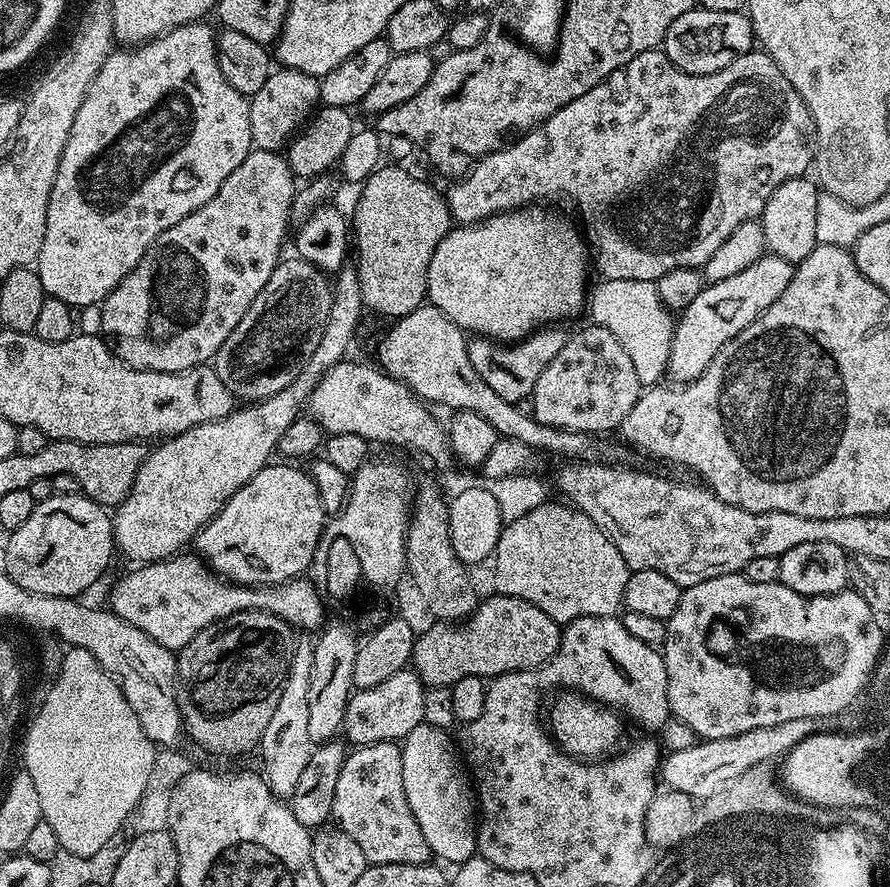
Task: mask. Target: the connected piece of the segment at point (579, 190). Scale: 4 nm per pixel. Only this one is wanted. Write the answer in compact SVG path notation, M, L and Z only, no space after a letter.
M651 48L642 54L638 54L634 58L630 58L630 62L625 68L619 68L611 72L601 84L594 86L590 90L586 90L586 94L582 94L582 98L574 98L574 102L570 102L566 106L559 108L554 114L550 114L550 118L546 118L541 122L539 128L532 128L525 136L512 143L504 145L496 152L491 152L489 156L481 156L475 161L476 164L467 169L466 174L461 175L455 181L456 185L452 189L447 189L446 199L448 209L452 215L453 221L457 225L467 226L469 224L479 224L481 220L489 220L492 216L498 216L502 212L515 212L517 208L526 208L535 205L537 202L548 202L544 200L569 200L570 203L576 204L576 208L580 211L579 223L582 225L583 235L586 237L587 243L590 245L591 251L595 253L594 268L601 273L599 274L606 280L650 280L657 281L662 278L662 274L670 274L670 270L678 270L679 268L695 268L703 269L704 263L710 258L710 254L714 254L714 250L718 250L718 246L722 246L722 242L726 242L726 238L730 238L730 234L734 230L738 230L738 226L742 226L742 222L747 220L755 220L763 212L766 202L770 198L770 194L774 194L774 190L778 190L778 186L782 186L782 182L786 182L790 178L798 178L805 175L813 167L814 153L816 151L816 123L810 114L810 110L806 106L806 102L802 102L802 98L798 94L798 90L794 90L794 86L790 86L790 82L786 78L786 74L782 74L782 70L778 70L778 66L774 62L774 58L770 58L767 52L763 50L753 50L742 54L738 58L734 58L734 62L730 62L730 66L722 66L722 70L714 70L714 74L686 74L682 70L678 70L678 66L674 66L674 62L670 62L670 58L660 48Z

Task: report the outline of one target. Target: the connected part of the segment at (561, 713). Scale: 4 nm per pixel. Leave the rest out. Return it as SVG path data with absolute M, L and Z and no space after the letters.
M564 690L557 696L560 697L553 702L552 709L549 712L547 709L546 724L561 752L578 760L595 762L613 755L621 747L620 739L624 736L625 721L617 709L589 700L576 690Z

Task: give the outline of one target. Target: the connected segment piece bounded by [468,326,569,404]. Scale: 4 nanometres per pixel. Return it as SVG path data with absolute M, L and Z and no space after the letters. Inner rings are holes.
M548 326L515 342L497 342L486 336L476 336L468 340L470 366L478 370L478 378L482 378L482 382L486 382L486 386L490 386L490 390L494 390L498 398L511 404L520 404L531 397L542 370L546 370L546 366L554 362L558 350L562 350L562 346L568 341L569 333L560 328L563 327Z

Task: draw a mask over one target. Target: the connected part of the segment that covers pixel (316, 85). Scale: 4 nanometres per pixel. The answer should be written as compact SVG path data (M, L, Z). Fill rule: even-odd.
M292 68L275 69L258 94L250 98L253 147L259 151L279 151L307 123L320 99L320 83L315 76Z

